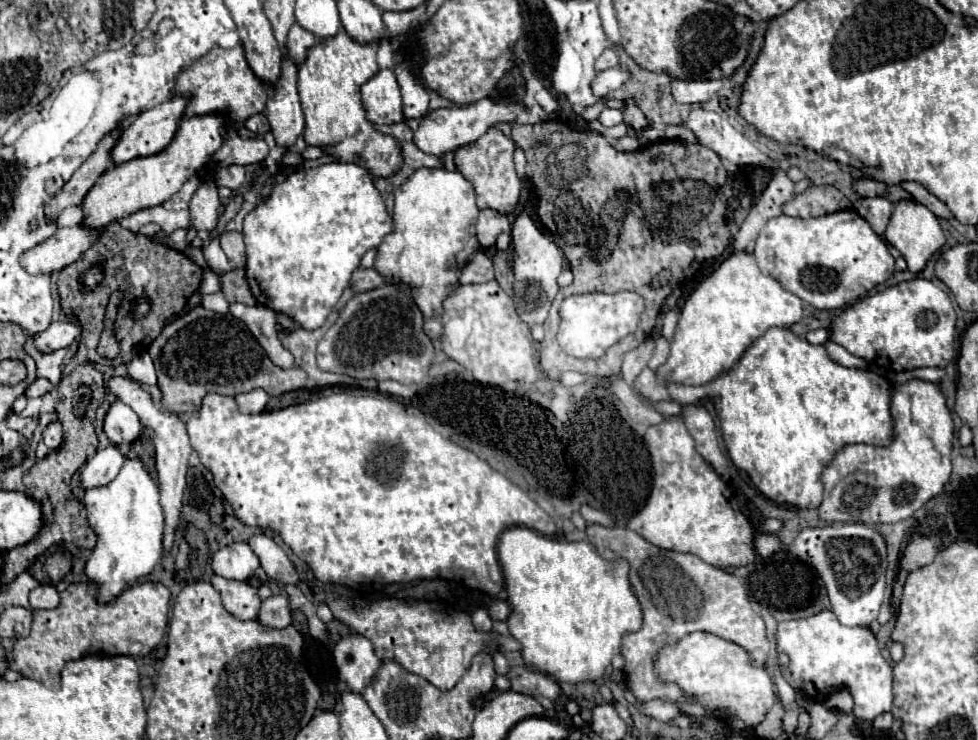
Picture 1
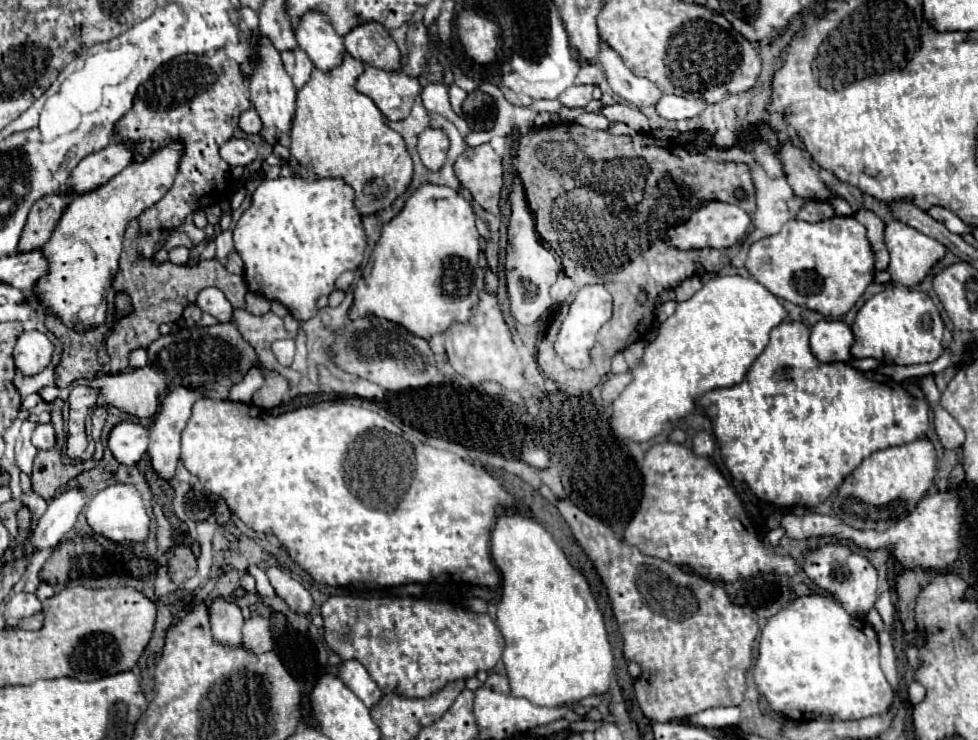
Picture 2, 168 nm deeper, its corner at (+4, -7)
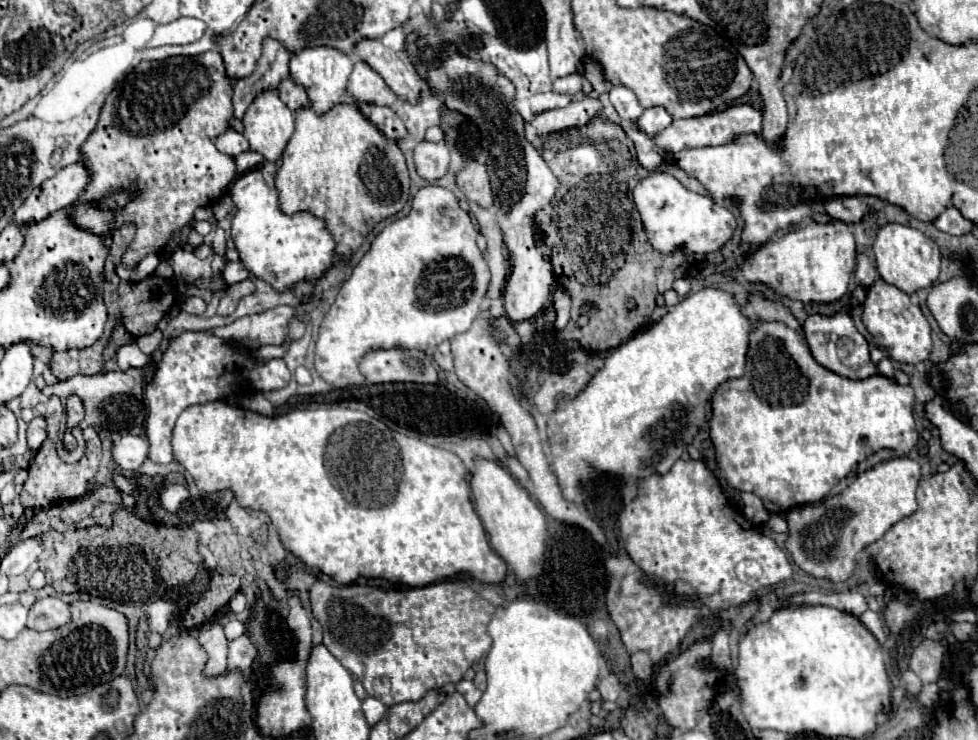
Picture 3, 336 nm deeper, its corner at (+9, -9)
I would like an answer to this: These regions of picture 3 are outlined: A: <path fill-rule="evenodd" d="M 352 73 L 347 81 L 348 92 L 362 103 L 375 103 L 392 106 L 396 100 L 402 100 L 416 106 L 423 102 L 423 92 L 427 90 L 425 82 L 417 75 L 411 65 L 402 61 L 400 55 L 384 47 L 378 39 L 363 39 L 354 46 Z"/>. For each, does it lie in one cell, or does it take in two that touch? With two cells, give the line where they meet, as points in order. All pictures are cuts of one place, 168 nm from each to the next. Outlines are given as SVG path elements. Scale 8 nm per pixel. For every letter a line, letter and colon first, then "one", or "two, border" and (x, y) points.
A: two, border (354, 57), (363, 59), (399, 99)

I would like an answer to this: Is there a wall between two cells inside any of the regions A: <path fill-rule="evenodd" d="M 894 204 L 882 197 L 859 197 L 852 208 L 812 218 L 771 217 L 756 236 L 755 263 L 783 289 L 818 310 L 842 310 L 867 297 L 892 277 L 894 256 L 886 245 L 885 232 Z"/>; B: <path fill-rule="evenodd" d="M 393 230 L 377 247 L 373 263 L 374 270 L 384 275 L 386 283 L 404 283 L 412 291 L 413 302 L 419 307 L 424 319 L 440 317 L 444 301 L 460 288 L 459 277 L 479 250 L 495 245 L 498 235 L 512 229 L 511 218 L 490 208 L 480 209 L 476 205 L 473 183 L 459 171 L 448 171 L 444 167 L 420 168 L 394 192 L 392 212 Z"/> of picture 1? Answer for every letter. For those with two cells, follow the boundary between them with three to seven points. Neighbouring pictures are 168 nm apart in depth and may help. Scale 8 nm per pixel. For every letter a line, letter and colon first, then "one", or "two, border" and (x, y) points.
A: two, border (851, 208), (868, 224), (885, 241)
B: two, border (480, 209), (475, 221), (475, 235), (480, 249)

